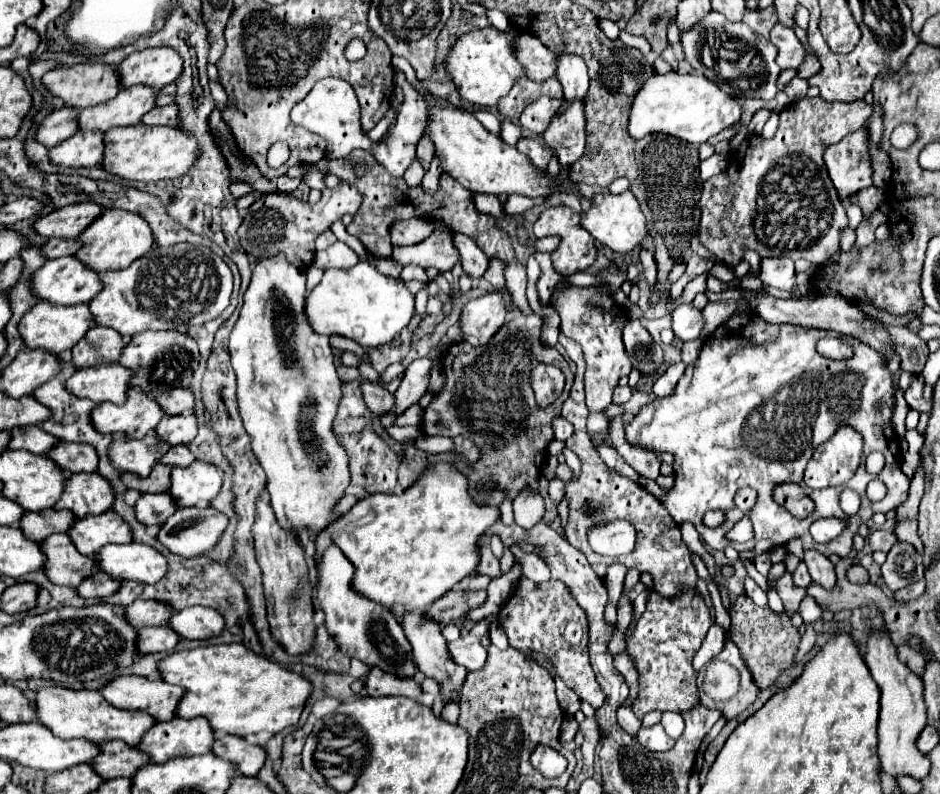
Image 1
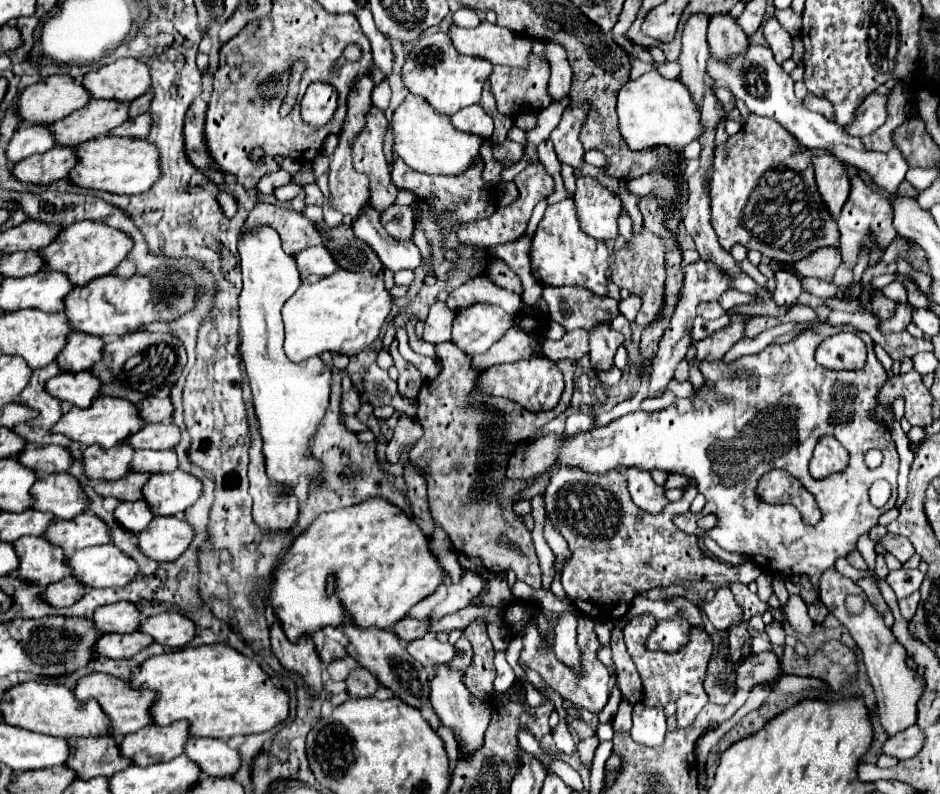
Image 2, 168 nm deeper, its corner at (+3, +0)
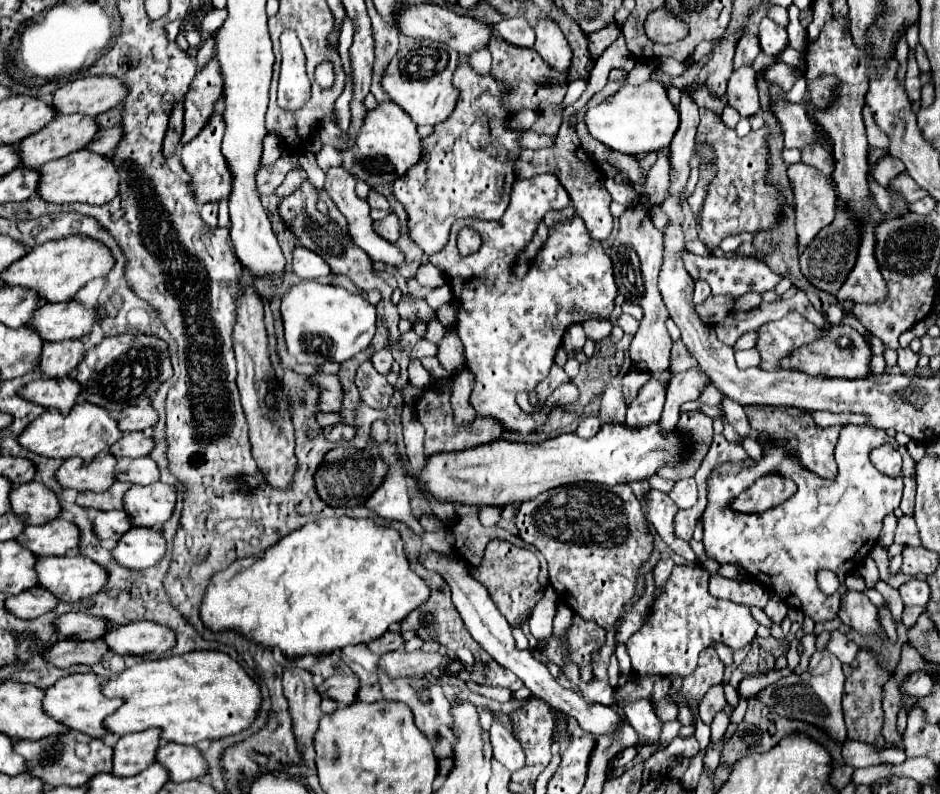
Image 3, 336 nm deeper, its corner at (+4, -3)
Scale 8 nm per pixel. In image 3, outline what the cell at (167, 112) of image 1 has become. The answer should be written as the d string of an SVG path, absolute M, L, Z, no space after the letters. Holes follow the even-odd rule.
M113 126L109 130L99 130L95 134L95 138L91 140L89 150L97 152L97 154L111 156L119 148L119 142L121 140L123 140L123 130L119 130L119 126Z

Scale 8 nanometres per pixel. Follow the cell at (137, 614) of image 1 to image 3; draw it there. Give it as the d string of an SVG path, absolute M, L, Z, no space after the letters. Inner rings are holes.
M69 612L55 620L55 632L57 638L75 638L75 640L97 640L103 638L105 632L111 628L109 622L103 622L103 618L95 618L91 614L81 612Z

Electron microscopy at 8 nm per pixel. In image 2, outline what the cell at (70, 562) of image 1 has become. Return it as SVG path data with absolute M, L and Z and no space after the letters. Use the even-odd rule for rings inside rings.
M20 537L14 541L16 555L20 559L18 579L46 587L64 579L68 569L64 567L64 553L50 543L44 543L42 537Z

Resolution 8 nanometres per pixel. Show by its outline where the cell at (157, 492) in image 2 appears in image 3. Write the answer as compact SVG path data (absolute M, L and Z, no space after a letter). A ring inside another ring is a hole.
M155 482L147 486L131 486L125 494L125 512L135 526L161 528L171 518L177 502L177 488Z

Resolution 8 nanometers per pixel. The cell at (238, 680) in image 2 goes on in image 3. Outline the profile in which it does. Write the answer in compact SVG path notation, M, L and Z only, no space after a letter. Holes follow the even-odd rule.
M187 652L181 656L167 656L161 660L135 664L125 672L121 672L117 678L109 680L103 686L103 694L107 698L119 696L119 698L125 698L127 702L105 720L107 730L123 736L123 734L141 732L147 728L161 728L163 730L161 738L177 744L197 744L201 740L219 740L225 736L239 734L257 720L263 704L259 684L243 670L239 662L235 662L225 652Z

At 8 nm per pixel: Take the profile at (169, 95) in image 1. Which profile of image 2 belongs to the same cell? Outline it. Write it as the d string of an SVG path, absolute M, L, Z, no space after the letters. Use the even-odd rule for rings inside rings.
M150 93L140 95L136 101L130 103L130 107L128 107L128 115L130 115L130 117L138 117L138 115L146 113L146 111L148 111L148 103L150 103L150 99L152 99Z

